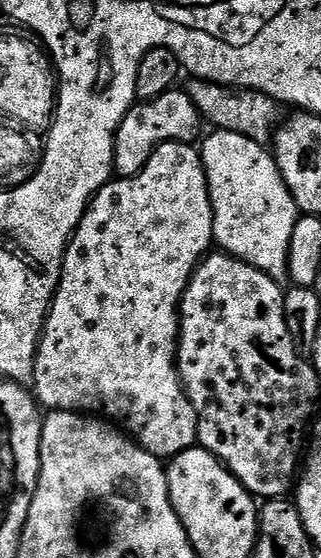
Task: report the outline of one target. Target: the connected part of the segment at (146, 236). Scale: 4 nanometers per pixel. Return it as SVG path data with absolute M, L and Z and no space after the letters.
M183 141L163 143L134 177L113 179L109 184L104 185L97 192L97 196L89 202L88 209L81 216L77 230L69 238L69 246L65 249L65 261L61 265L61 281L57 284L57 293L49 307L49 315L45 318L45 330L42 331L41 341L37 344L31 389L38 406L45 411L96 415L98 418L108 419L120 426L141 448L158 459L172 459L178 457L183 451L194 448L198 444L197 416L193 404L189 402L189 396L181 386L181 377L177 374L177 330L181 296L185 293L193 272L210 252L213 244L213 204L209 198L209 184L200 152L192 144Z

